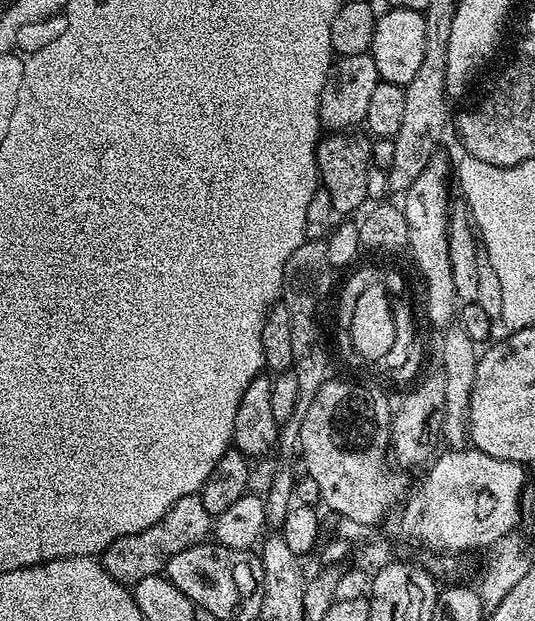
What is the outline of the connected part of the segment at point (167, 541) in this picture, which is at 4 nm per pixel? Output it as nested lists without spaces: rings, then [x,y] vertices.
[[[199,497],[183,498],[168,509],[162,520],[150,524],[150,528],[142,528],[142,532],[134,532],[130,536],[118,536],[114,544],[104,549],[102,561],[106,572],[110,572],[114,580],[131,588],[138,584],[138,580],[146,580],[146,576],[164,574],[175,554],[209,541],[213,530],[214,516],[202,508]]]

